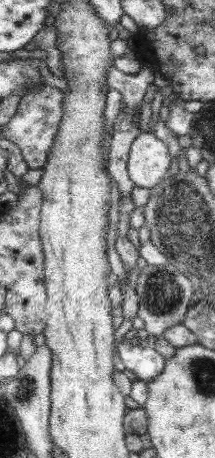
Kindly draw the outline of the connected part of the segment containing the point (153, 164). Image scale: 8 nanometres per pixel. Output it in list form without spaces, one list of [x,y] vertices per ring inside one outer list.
[[[139,131],[127,155],[126,169],[130,182],[150,190],[167,176],[171,155],[167,145],[152,132]]]

